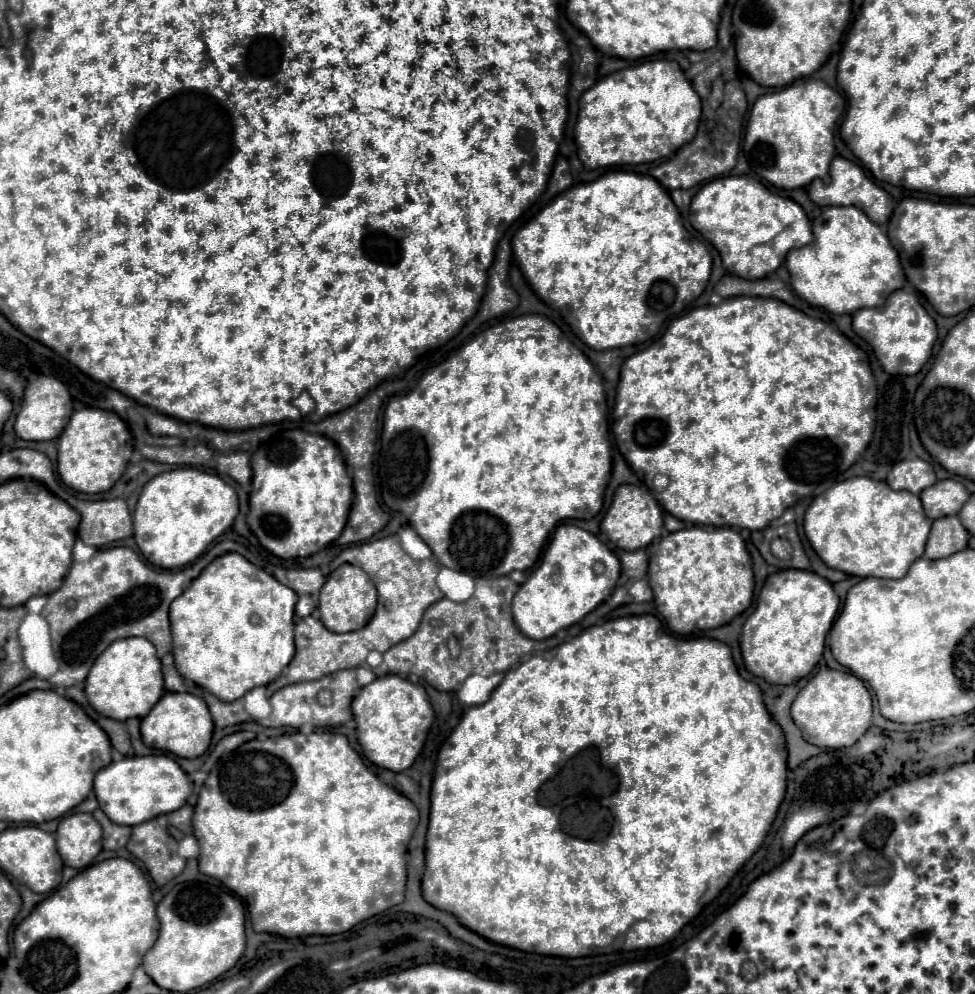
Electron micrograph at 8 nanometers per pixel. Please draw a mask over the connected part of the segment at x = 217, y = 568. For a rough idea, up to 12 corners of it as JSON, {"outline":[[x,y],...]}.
{"outline":[[238,552],[170,604],[176,670],[234,702],[294,656],[298,596]]}

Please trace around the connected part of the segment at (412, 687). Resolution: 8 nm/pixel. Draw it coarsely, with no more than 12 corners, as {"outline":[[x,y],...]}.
{"outline":[[396,674],[360,688],[364,756],[402,772],[434,722],[426,690]]}

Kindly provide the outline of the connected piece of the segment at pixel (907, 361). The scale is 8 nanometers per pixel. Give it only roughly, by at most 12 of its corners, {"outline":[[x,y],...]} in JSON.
{"outline":[[904,289],[852,318],[892,376],[922,370],[936,324]]}

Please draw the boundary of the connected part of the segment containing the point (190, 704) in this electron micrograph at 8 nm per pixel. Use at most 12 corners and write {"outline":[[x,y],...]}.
{"outline":[[166,692],[140,722],[146,746],[202,756],[212,738],[206,702]]}

